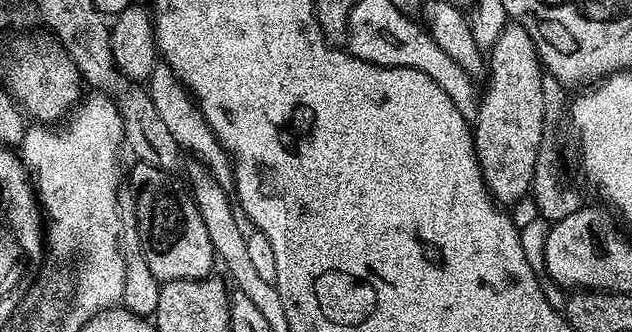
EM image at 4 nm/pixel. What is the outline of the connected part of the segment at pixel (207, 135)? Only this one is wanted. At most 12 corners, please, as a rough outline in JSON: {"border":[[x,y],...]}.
{"border":[[165,63],[146,88],[180,150],[228,195],[235,170],[223,144]]}

